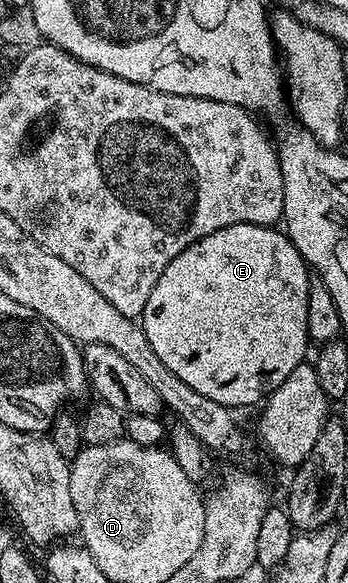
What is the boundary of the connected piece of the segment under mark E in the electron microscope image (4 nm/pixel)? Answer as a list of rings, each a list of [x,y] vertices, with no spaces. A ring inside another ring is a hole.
[[[251,223],[228,225],[208,237],[188,245],[188,249],[184,249],[184,253],[180,253],[180,257],[176,257],[170,262],[168,269],[164,269],[160,281],[156,281],[140,316],[144,333],[148,337],[148,341],[152,341],[152,349],[156,349],[156,357],[160,357],[160,361],[164,361],[164,365],[168,365],[168,369],[172,369],[172,373],[176,373],[176,377],[180,377],[180,381],[184,381],[184,385],[192,385],[192,389],[196,389],[196,393],[200,393],[204,397],[212,397],[212,401],[220,401],[220,405],[231,409],[250,407],[253,403],[261,404],[264,397],[280,386],[284,377],[288,377],[288,373],[292,373],[292,369],[296,369],[296,365],[300,365],[307,358],[308,289],[312,277],[308,272],[306,262],[302,260],[302,255],[296,249],[296,245],[292,245],[290,236],[281,230],[278,230],[279,232],[274,230],[278,229],[273,226],[261,227]]]

